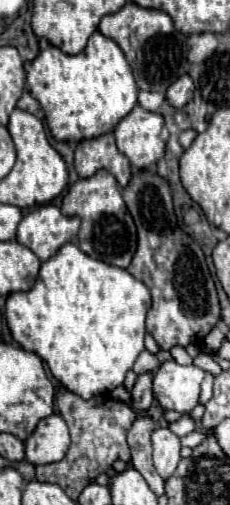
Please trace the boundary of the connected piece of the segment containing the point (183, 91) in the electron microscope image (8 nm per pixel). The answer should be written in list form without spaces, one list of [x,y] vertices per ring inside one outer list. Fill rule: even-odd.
[[[183,74],[181,78],[177,78],[177,80],[169,86],[169,90],[167,90],[167,100],[169,100],[171,106],[183,108],[183,106],[193,98],[193,90],[195,90],[195,86],[193,86],[191,76],[189,76],[189,74]]]

